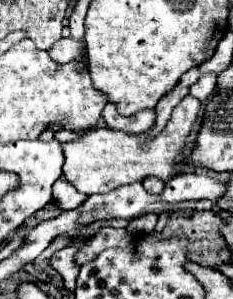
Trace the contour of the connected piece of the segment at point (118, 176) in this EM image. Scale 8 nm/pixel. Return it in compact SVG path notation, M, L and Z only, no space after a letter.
M187 95L181 99L181 103L173 109L167 125L161 133L155 137L149 137L147 133L129 135L123 131L113 131L109 127L103 129L91 129L85 135L81 135L77 141L63 143L63 177L81 193L93 195L93 193L107 193L121 185L139 183L147 177L159 177L161 181L169 181L177 175L181 175L181 159L185 151L187 137L193 129L193 123L199 115L201 101Z

